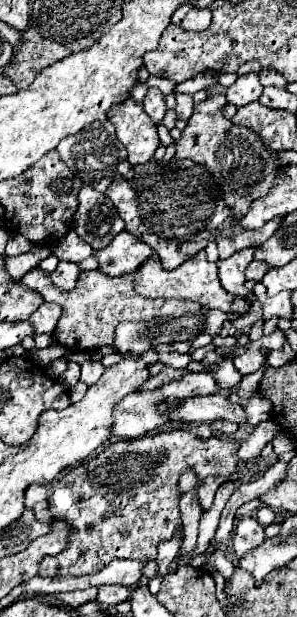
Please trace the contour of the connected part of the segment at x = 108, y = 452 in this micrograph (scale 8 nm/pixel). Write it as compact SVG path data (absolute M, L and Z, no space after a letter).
M171 430L171 432L153 432L137 440L119 440L105 446L93 458L69 468L53 484L47 484L47 500L53 522L63 520L71 530L67 536L67 546L57 556L43 556L39 562L39 576L85 576L97 574L115 558L143 560L155 558L155 548L161 540L171 540L181 532L181 512L179 512L179 478L193 470L197 482L203 484L207 476L229 478L237 464L237 440L225 440L221 434L215 434L207 440L197 438L189 430Z

